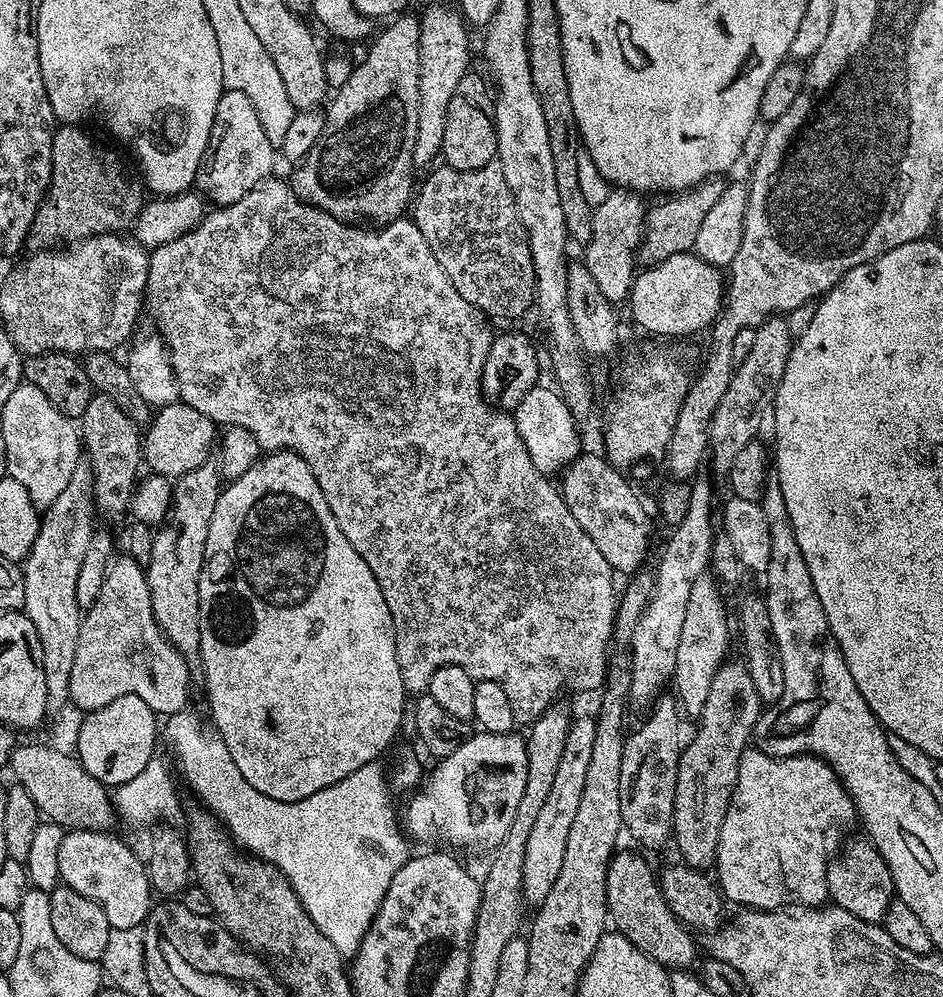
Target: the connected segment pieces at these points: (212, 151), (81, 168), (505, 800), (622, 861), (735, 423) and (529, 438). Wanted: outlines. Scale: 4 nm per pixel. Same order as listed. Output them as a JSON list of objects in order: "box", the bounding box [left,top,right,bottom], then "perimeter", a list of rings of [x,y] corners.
[{"box":[195,90,274,206],"perimeter":[[[226,90],[222,93],[214,114],[208,149],[204,151],[204,163],[200,165],[195,183],[195,187],[211,203],[213,200],[213,205],[227,206],[238,202],[247,192],[273,175],[274,140],[268,137],[264,124],[254,102],[250,102],[242,90]]]},{"box":[31,126,146,249],"perimeter":[[[60,126],[52,134],[52,177],[48,183],[48,194],[40,203],[38,214],[32,223],[31,243],[43,249],[51,249],[58,240],[75,242],[86,240],[89,236],[101,236],[104,232],[123,233],[123,228],[131,229],[138,214],[146,203],[146,192],[139,183],[136,184],[124,173],[124,164],[112,152],[99,148],[85,129],[80,126]]]},{"box":[402,731,526,850],"perimeter":[[[515,731],[477,733],[469,735],[458,750],[443,757],[432,777],[429,780],[427,777],[422,787],[409,795],[413,796],[408,800],[408,809],[402,812],[402,828],[413,841],[437,836],[453,844],[448,845],[453,849],[492,850],[506,838],[506,830],[510,830],[510,822],[514,822],[518,802],[522,802],[526,790],[526,740],[523,735],[516,736]]]},{"box":[606,850,697,970],"perimeter":[[[620,850],[613,856],[606,874],[606,898],[615,931],[630,938],[646,955],[669,970],[688,970],[697,963],[693,933],[672,913],[666,898],[662,898],[657,873],[638,853]]]},{"box":[710,314,793,474],"perimeter":[[[777,314],[756,329],[750,354],[746,354],[742,363],[735,365],[730,386],[726,386],[726,394],[722,394],[722,402],[718,410],[714,410],[714,418],[710,422],[710,448],[714,456],[716,452],[716,468],[720,474],[727,474],[730,466],[734,466],[734,458],[738,458],[738,450],[742,450],[742,446],[757,439],[760,419],[773,411],[776,387],[786,374],[786,362],[793,343],[787,319]]]},{"box":[514,387,581,474],"perimeter":[[[555,387],[531,388],[526,398],[522,398],[520,405],[514,409],[514,419],[518,434],[526,446],[526,454],[530,454],[530,462],[534,462],[538,471],[545,474],[563,473],[581,455],[580,432],[576,429],[578,421]]]}]

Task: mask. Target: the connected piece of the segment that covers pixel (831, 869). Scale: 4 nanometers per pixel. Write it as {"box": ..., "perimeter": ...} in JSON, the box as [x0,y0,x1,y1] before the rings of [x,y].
{"box":[826,838,894,924],"perimeter":[[[864,838],[850,840],[843,845],[842,851],[828,865],[826,874],[828,895],[835,907],[850,910],[854,918],[862,918],[862,922],[880,924],[894,899],[892,875],[882,854],[878,854],[878,850],[871,842]]]}

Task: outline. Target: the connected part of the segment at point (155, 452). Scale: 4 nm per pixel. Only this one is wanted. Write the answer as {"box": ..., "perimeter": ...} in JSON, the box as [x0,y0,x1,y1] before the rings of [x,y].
{"box":[142,402,218,478],"perimeter":[[[183,402],[167,404],[153,415],[143,433],[142,460],[147,467],[148,464],[152,467],[151,471],[157,476],[179,478],[205,467],[217,440],[218,425],[206,414],[198,414],[198,410]]]}

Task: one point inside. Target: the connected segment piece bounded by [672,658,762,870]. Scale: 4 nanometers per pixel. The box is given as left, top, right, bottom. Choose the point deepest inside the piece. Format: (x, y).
(708, 766)

